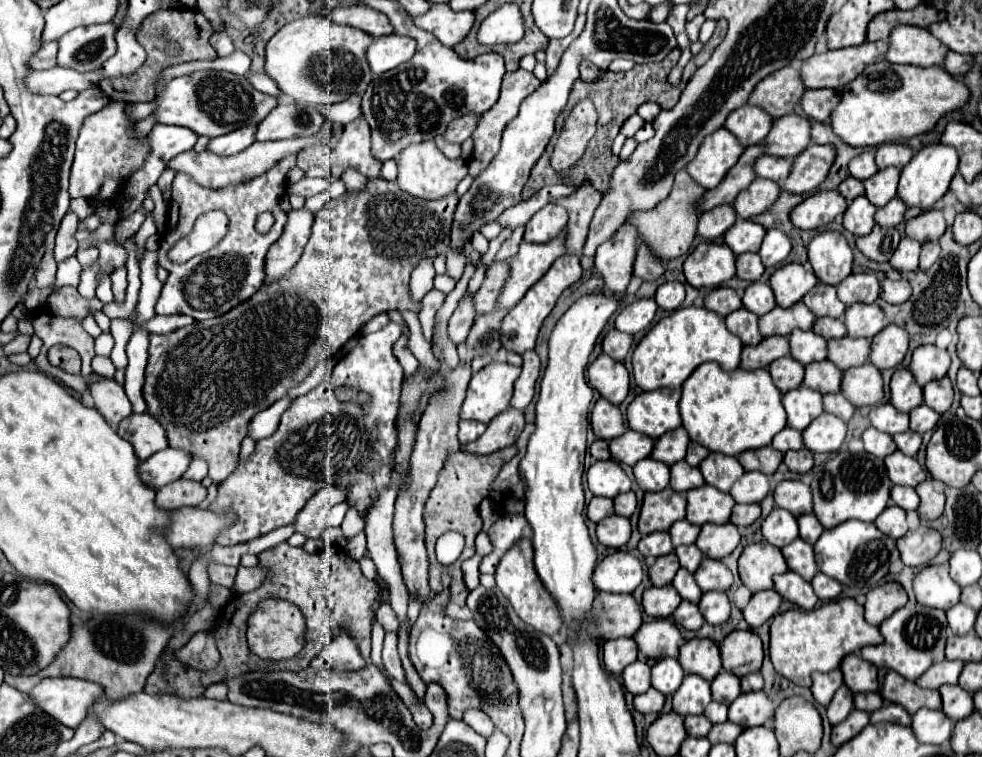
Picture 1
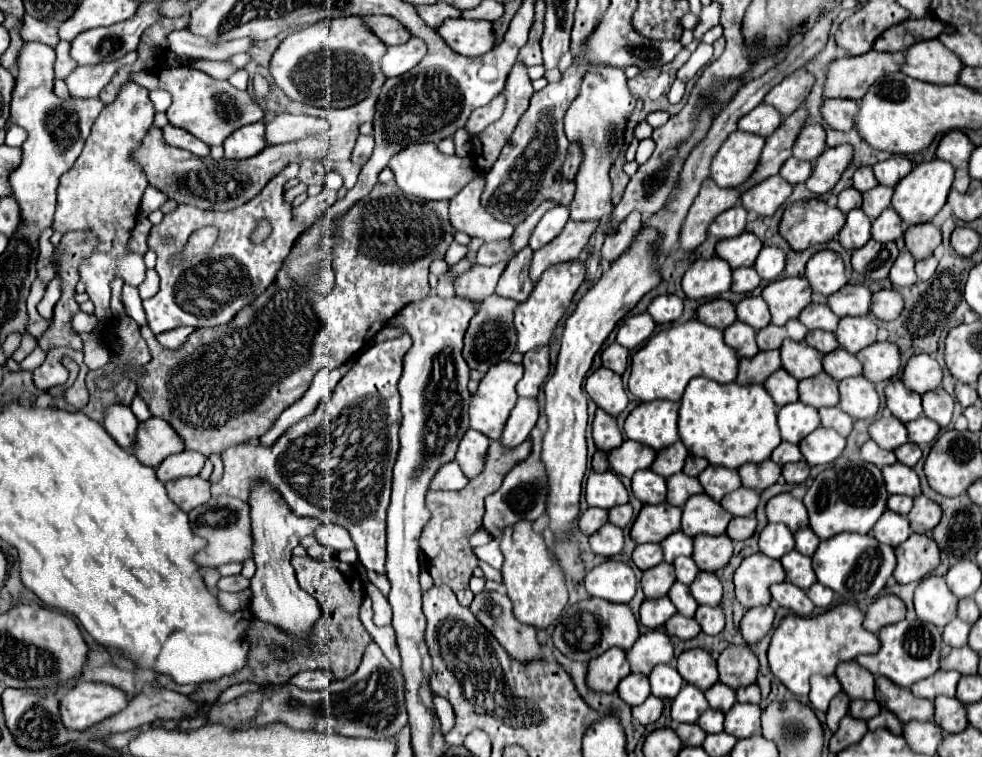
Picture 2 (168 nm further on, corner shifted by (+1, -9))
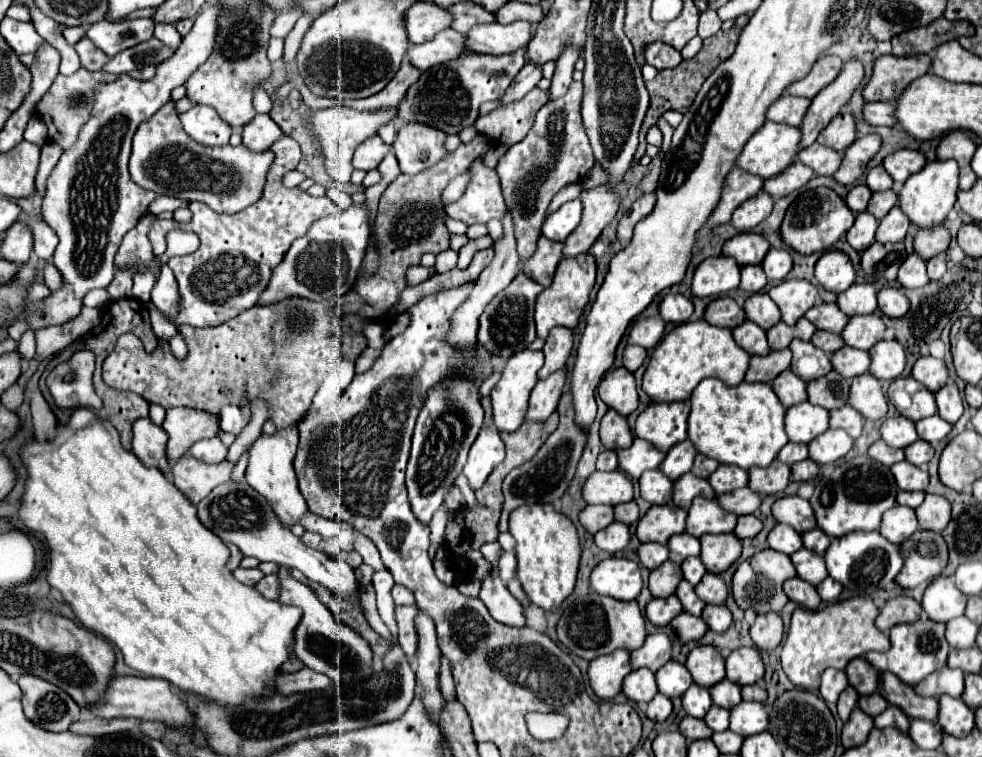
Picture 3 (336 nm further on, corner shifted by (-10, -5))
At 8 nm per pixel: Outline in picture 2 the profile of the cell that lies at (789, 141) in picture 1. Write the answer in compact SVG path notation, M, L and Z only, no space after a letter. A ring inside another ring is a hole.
M807 122L799 140L795 142L793 156L799 160L815 160L825 150L825 128L817 122Z

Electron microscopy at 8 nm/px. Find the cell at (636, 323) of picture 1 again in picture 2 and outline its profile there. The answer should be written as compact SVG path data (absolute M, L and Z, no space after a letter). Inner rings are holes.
M643 312L637 316L627 316L617 330L617 342L621 346L633 350L633 348L641 346L645 340L649 340L653 330L655 330L655 322L649 312Z

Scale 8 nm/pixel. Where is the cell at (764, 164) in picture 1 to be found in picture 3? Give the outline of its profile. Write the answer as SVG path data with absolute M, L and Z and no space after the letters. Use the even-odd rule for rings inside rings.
M814 142L810 148L804 148L798 154L798 160L802 164L806 164L808 168L812 168L816 176L832 176L840 166L842 156L836 150L824 148L818 142Z

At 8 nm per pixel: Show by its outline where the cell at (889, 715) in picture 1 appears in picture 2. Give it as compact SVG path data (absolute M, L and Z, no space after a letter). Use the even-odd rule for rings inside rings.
M881 710L877 716L873 716L871 720L867 720L867 726L869 726L869 730L887 728L893 734L901 734L901 728L903 728L903 724L899 722L899 718L893 712L889 712L889 710Z

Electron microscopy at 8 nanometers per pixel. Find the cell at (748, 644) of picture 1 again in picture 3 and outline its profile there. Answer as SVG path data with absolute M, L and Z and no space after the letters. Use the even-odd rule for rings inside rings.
M738 648L726 658L726 678L746 686L764 678L764 662L758 648Z

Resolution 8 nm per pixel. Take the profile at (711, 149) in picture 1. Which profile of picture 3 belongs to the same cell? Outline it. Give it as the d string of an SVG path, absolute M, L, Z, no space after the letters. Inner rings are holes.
M766 120L746 142L744 150L736 158L736 166L764 180L772 178L794 162L798 154L798 140L798 128Z

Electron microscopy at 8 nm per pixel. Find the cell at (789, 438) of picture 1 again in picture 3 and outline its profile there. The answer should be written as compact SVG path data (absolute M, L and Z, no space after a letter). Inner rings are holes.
M788 442L778 454L778 460L782 460L788 466L792 466L796 462L802 462L806 458L808 458L808 446L806 444L796 444L796 442Z

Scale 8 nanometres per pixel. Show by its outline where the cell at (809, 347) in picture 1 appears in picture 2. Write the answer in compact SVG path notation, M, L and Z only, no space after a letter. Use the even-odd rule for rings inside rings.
M783 340L783 346L779 350L781 350L783 370L787 370L797 380L805 380L823 372L821 354L815 352L811 346L807 346L805 342Z

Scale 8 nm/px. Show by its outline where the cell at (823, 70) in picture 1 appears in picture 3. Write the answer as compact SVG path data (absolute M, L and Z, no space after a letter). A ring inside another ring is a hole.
M928 54L914 56L878 56L872 62L872 76L862 90L864 100L884 100L894 102L898 94L918 76L926 74L930 68Z

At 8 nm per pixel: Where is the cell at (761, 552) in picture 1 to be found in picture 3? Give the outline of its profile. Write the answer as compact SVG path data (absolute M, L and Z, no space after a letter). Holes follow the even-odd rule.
M762 550L762 552L756 552L752 558L744 560L736 574L734 574L734 580L732 580L732 592L734 592L734 598L736 598L736 604L742 608L742 610L756 610L758 614L764 614L764 612L780 612L784 608L784 604L788 602L788 596L784 594L782 590L782 584L784 580L788 578L794 578L796 576L796 568L790 560L790 556L782 554L782 552L776 552L776 550Z

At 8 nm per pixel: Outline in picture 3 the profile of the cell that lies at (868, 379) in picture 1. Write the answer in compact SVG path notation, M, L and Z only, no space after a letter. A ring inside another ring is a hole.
M870 372L852 380L850 406L856 408L868 420L880 420L886 416L888 402L882 392L882 384Z

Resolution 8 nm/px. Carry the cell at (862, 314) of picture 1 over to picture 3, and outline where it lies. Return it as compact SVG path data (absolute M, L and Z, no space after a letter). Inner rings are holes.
M878 314L868 316L852 316L842 330L842 338L848 346L858 350L870 350L876 342L884 338L884 322Z

